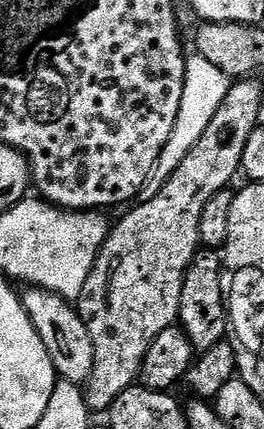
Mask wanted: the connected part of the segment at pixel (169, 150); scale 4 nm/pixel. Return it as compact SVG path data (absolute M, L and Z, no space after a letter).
M196 53L190 54L185 61L185 80L183 81L183 101L179 101L179 117L175 117L175 129L171 129L171 137L167 137L167 145L163 145L163 153L159 153L159 161L151 173L151 177L145 183L145 191L152 193L163 189L167 181L183 165L183 157L195 149L199 137L211 125L211 117L215 117L219 105L223 105L223 97L227 97L231 86L231 80L223 69L211 65L207 57Z

